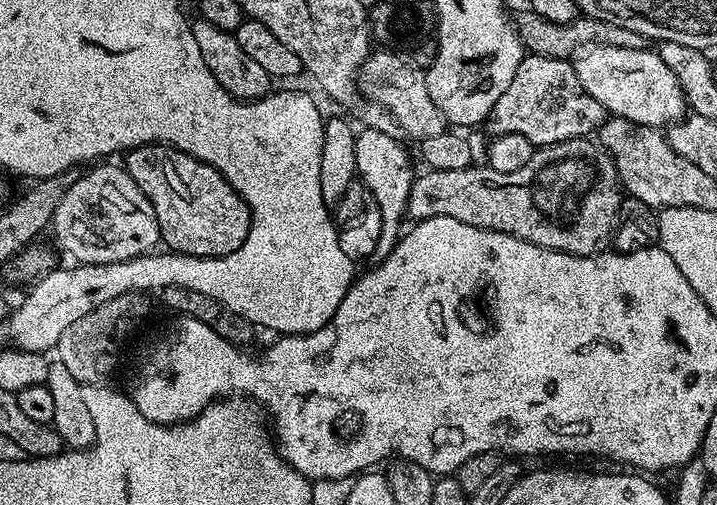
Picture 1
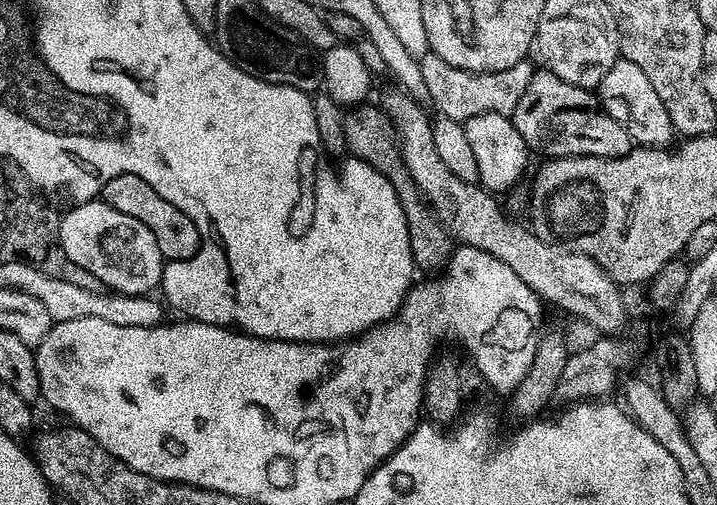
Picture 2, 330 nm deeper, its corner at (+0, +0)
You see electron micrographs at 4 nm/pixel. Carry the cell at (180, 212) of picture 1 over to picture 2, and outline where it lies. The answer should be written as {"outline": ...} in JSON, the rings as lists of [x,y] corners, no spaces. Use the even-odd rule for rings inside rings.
{"outline":[[[118,174],[118,178],[110,178],[106,186],[102,186],[99,199],[105,200],[114,210],[122,210],[122,214],[130,214],[130,218],[138,218],[142,226],[154,234],[154,242],[158,242],[158,250],[164,256],[165,261],[189,260],[200,248],[200,235],[198,226],[178,210],[178,206],[170,206],[154,186],[142,182],[138,174]]]}

